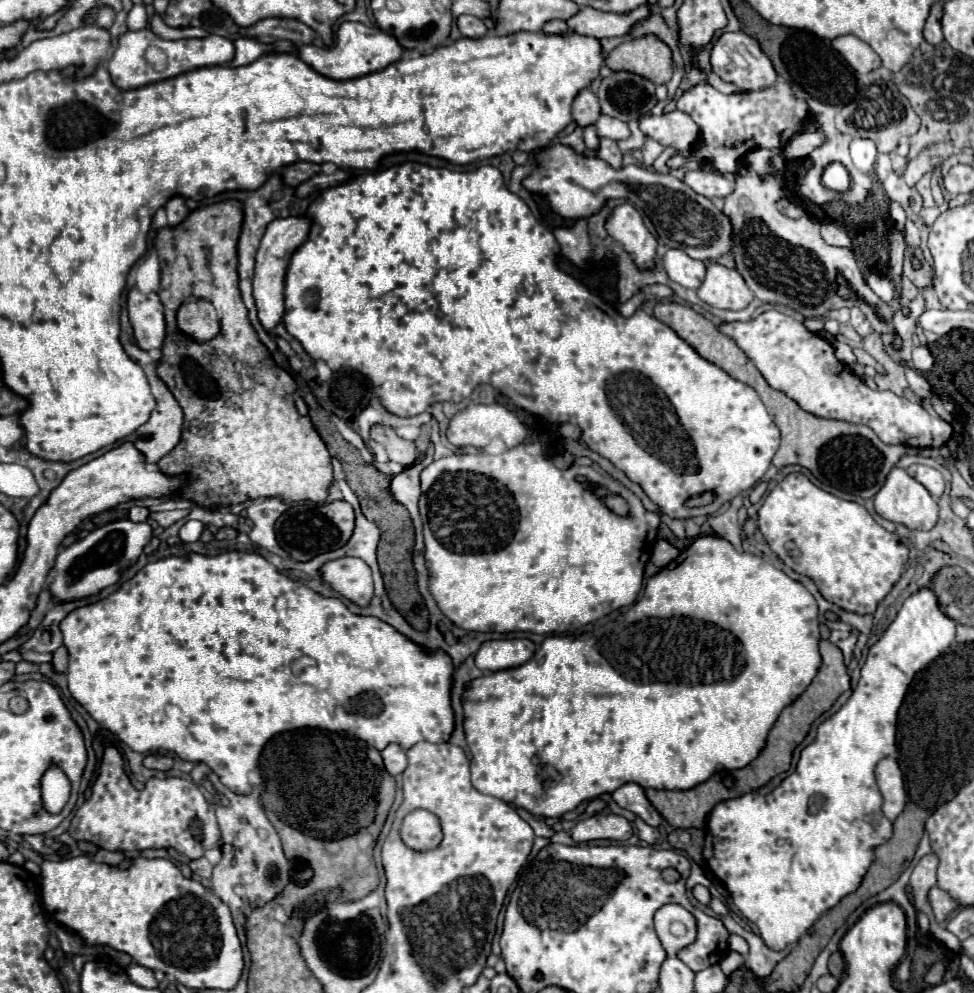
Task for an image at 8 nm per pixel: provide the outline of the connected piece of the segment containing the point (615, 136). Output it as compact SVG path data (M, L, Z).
M600 116L596 120L596 130L598 130L598 136L604 136L604 138L612 138L612 140L626 140L630 136L630 128L626 122L622 120L616 120L612 116Z

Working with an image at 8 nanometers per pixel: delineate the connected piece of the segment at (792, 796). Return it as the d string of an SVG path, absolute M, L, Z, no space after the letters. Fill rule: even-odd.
M930 588L912 594L884 636L870 648L852 696L832 718L818 726L814 742L800 752L796 772L786 776L766 796L748 792L714 806L708 822L704 860L726 884L734 906L758 926L760 936L770 948L782 950L796 944L826 910L852 894L874 862L874 848L892 836L892 822L888 818L882 820L882 796L874 780L874 768L878 760L896 752L896 718L912 678L952 644L954 634L956 622L938 608ZM814 794L822 794L826 802L816 816L810 816L808 800Z

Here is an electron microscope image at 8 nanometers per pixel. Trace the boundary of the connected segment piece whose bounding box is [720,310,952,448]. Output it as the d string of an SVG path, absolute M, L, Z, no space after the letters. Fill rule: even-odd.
M766 310L750 322L730 322L720 326L720 330L736 340L772 388L788 394L806 412L822 418L866 424L884 444L940 448L952 436L952 426L942 418L930 416L920 404L892 392L870 390L846 364L836 360L830 342L812 334L802 322L788 314Z

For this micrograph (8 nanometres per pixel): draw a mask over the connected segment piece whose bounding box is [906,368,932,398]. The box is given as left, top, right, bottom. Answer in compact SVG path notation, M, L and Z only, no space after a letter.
M906 368L906 380L908 380L910 388L912 388L918 396L922 396L922 398L932 396L932 388L930 388L930 384L926 382L926 378L924 378L924 376L918 376L914 370Z

